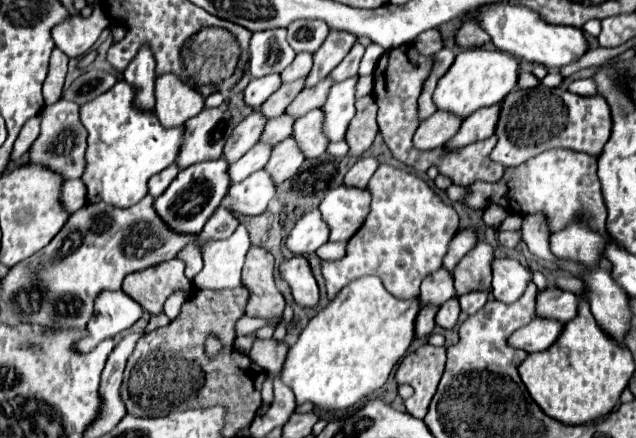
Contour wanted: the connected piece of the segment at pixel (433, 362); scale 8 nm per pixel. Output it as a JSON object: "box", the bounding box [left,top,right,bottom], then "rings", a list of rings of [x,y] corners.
{"box":[394,344,446,418],"rings":[[[422,344],[416,352],[410,352],[398,366],[394,380],[406,382],[414,388],[414,396],[406,400],[406,410],[416,416],[424,418],[428,404],[436,392],[436,386],[442,378],[446,364],[446,348]]]}

